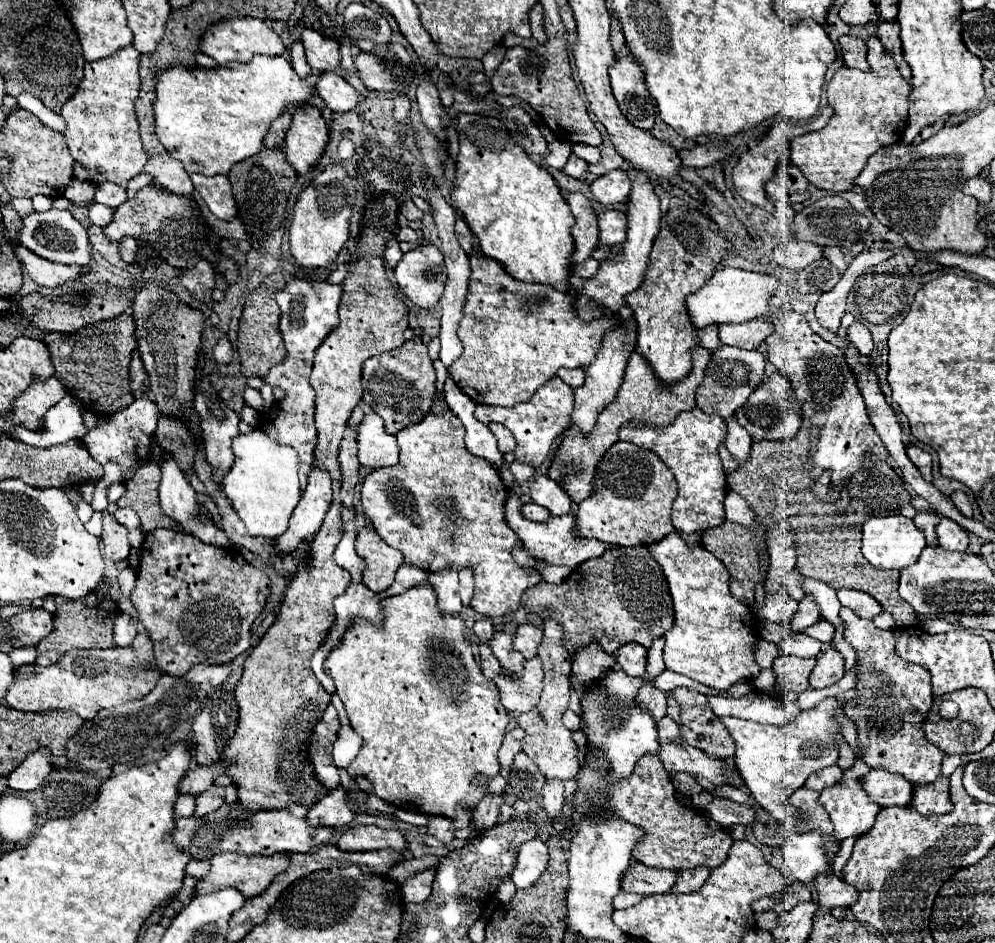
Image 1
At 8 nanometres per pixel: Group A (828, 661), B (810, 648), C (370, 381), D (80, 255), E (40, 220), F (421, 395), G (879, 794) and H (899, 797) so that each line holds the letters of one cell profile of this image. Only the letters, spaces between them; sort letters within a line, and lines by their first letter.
A
B
C F
D E
G H

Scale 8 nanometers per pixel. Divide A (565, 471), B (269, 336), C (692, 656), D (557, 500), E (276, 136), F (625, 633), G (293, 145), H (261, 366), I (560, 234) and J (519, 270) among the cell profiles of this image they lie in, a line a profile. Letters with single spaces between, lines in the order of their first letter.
A
B H
C
D
E
F
G
I J

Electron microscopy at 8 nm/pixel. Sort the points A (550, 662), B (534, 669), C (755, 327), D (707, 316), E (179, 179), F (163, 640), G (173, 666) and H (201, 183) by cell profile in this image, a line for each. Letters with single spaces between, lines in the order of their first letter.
A
B
C
D
E
F G
H

